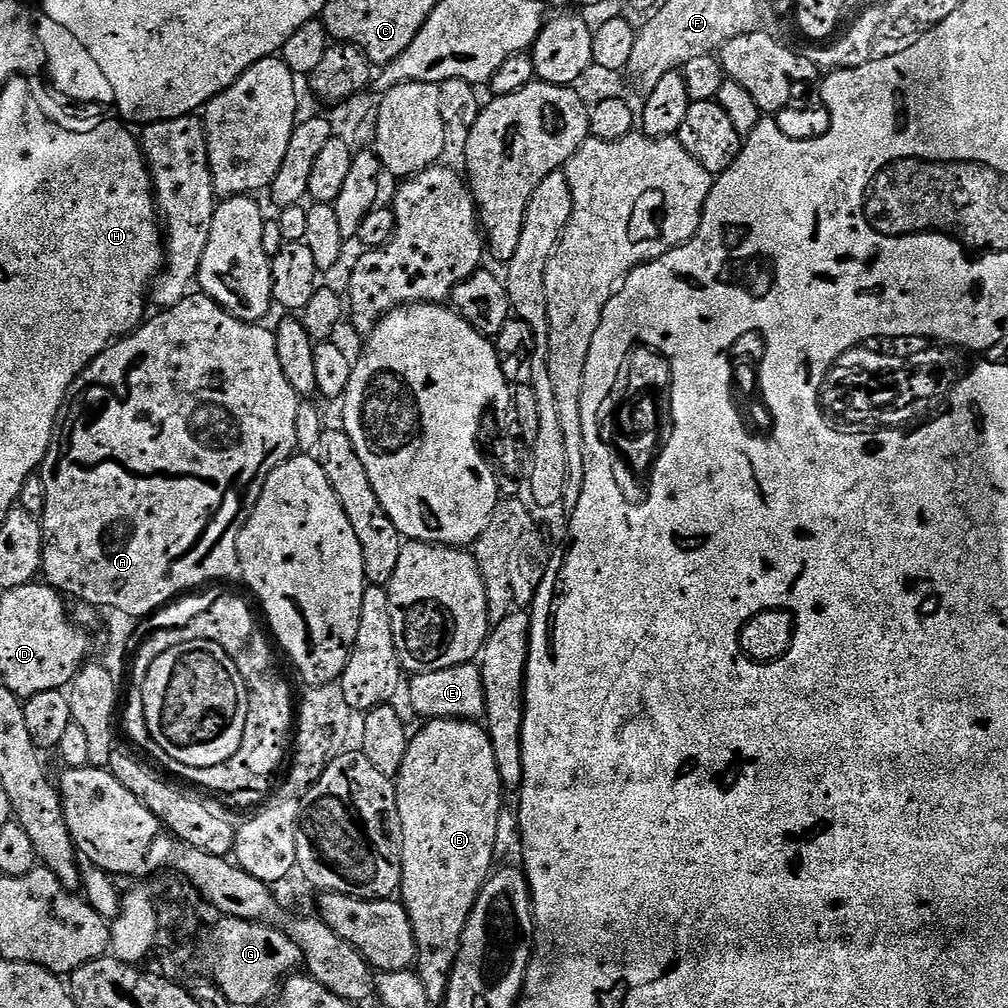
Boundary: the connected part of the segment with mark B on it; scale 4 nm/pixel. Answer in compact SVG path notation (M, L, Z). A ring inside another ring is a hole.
M428 720L420 733L408 741L406 758L394 778L396 805L400 815L402 878L399 899L412 923L416 939L418 975L426 986L433 1005L443 1005L448 994L448 980L460 953L462 934L474 910L474 902L493 871L492 855L502 825L501 808L504 788L500 782L494 746L487 727L471 720Z

